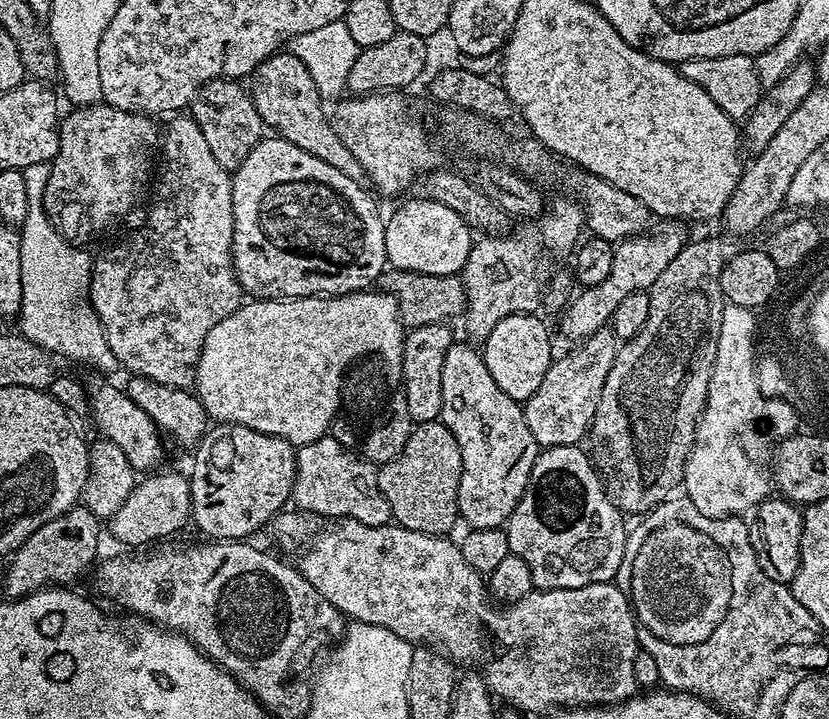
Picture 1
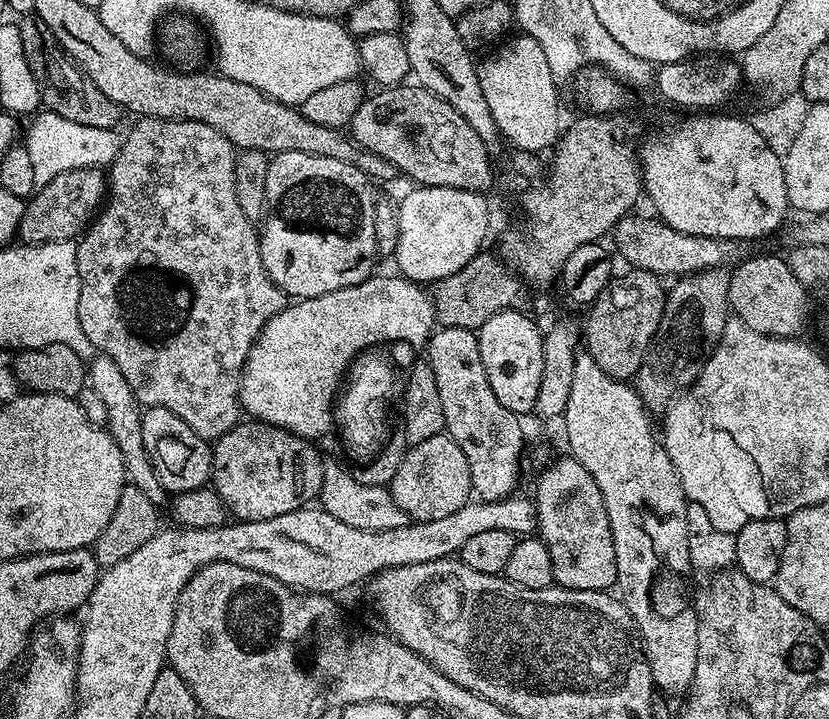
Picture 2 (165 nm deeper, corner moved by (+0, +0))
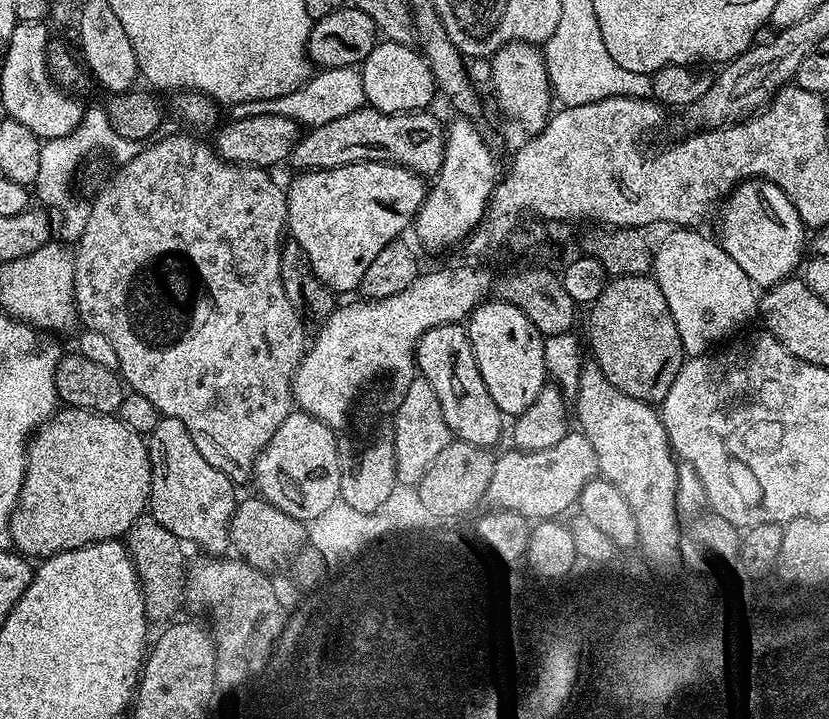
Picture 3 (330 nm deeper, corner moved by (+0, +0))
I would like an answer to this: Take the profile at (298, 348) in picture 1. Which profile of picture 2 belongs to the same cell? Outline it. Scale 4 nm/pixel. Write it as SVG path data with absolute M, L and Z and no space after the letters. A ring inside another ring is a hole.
M373 274L368 279L361 282L358 286L346 286L342 290L334 290L330 294L322 294L318 298L309 300L296 300L289 303L260 332L260 337L252 344L252 349L248 355L248 360L244 364L244 371L240 377L240 406L249 417L255 418L265 424L273 424L279 428L286 429L296 436L303 436L304 439L313 442L319 441L319 436L324 436L329 431L333 431L334 425L332 419L328 417L328 396L332 396L332 384L336 384L336 376L340 376L340 368L344 368L344 360L356 352L360 345L368 344L368 340L384 340L384 336L408 336L408 341L414 342L417 350L423 349L427 345L429 336L432 335L437 327L436 307L432 304L432 297L421 285L415 284L414 281L406 279L399 274L393 276L379 276Z

